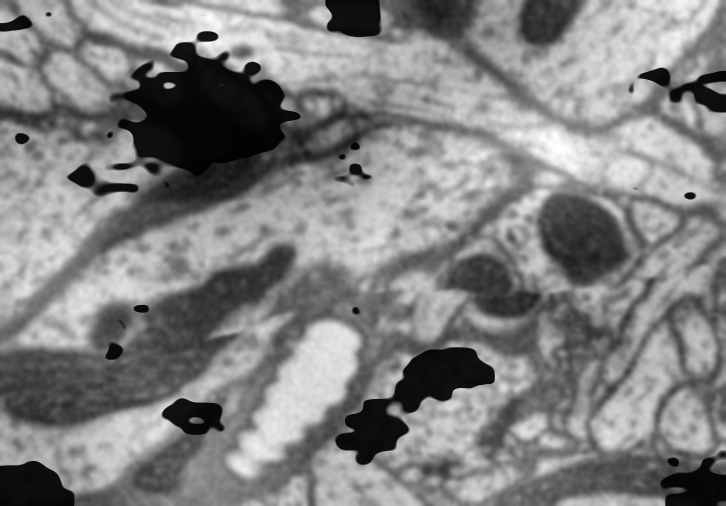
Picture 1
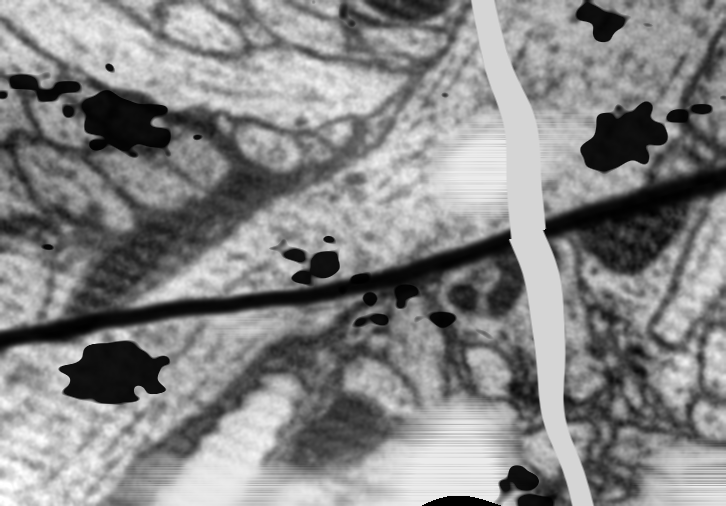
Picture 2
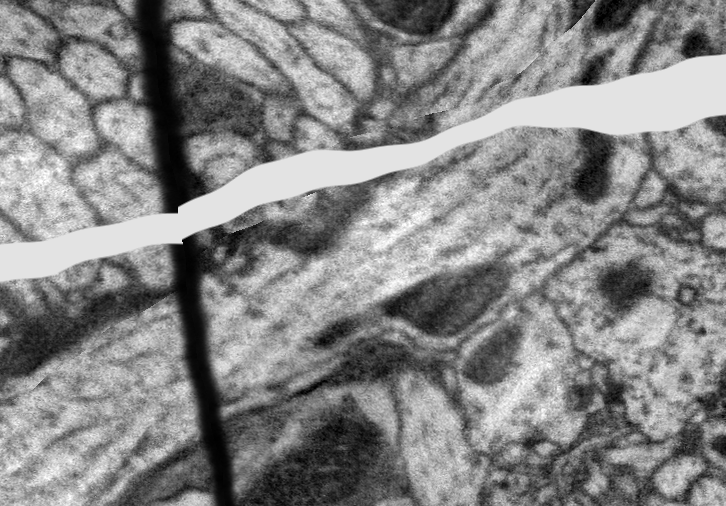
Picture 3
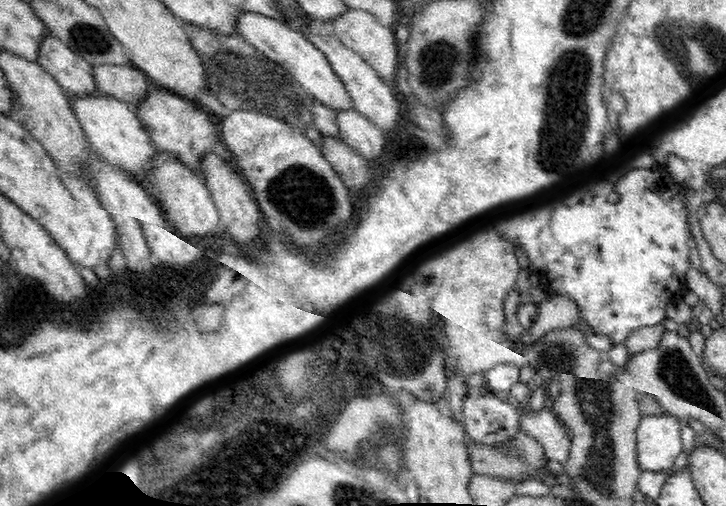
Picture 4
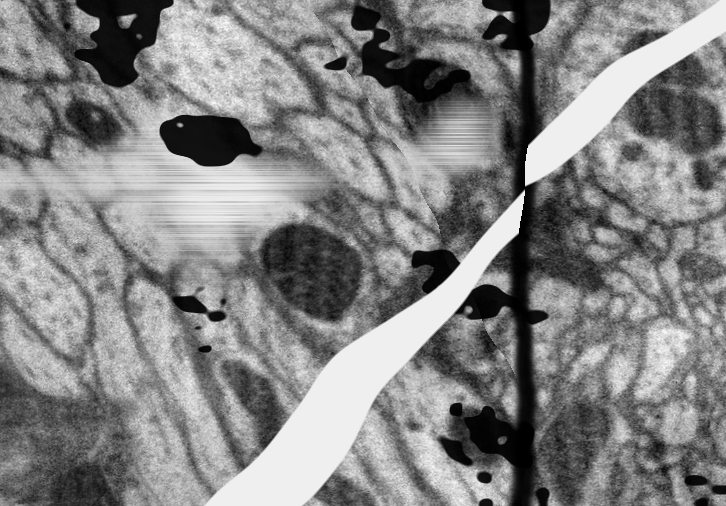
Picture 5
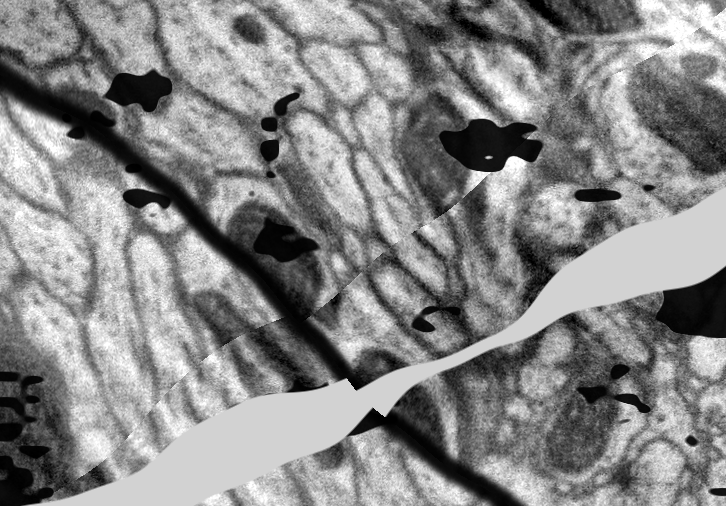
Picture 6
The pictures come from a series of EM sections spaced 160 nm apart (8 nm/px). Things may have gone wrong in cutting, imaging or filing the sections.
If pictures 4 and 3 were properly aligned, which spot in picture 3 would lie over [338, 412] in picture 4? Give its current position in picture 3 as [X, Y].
[352, 475]

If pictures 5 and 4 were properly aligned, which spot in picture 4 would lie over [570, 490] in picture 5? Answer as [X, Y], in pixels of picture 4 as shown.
[593, 413]

